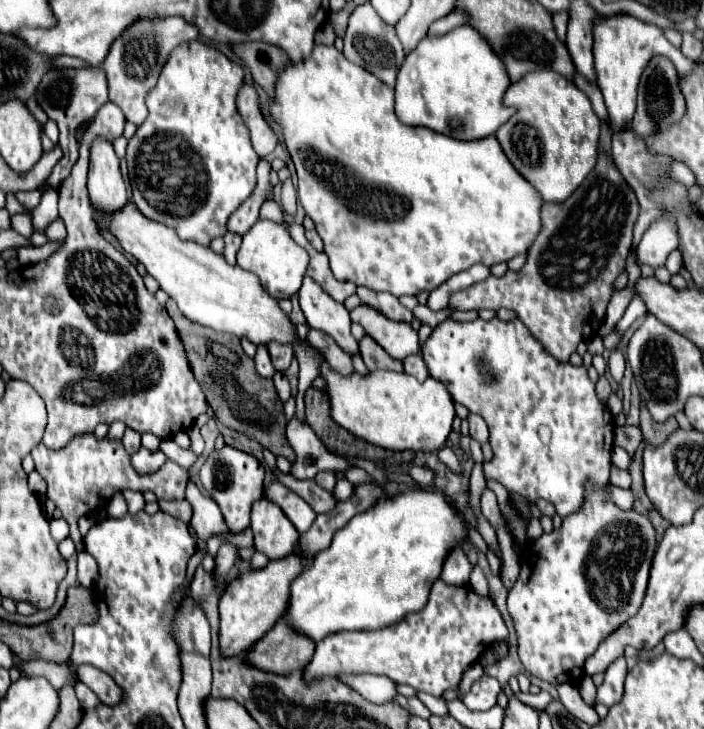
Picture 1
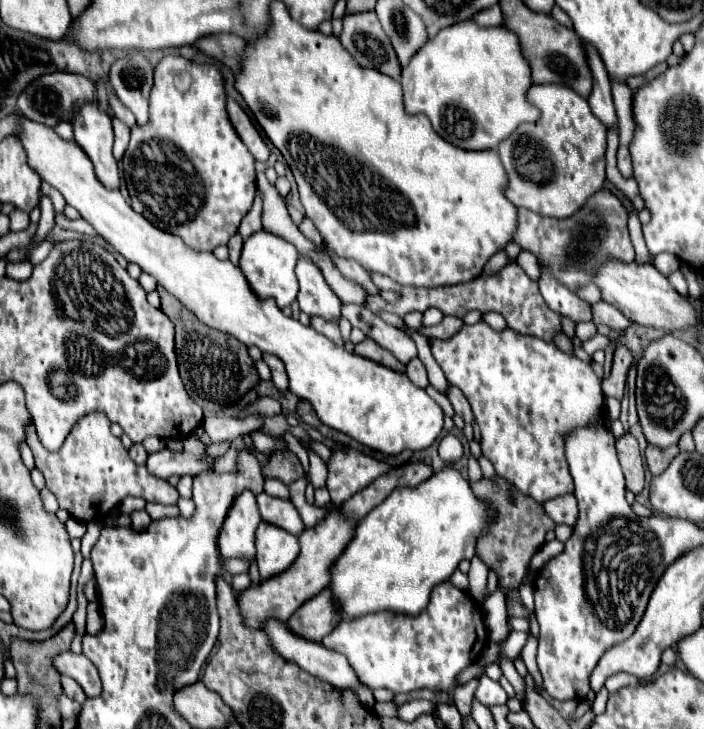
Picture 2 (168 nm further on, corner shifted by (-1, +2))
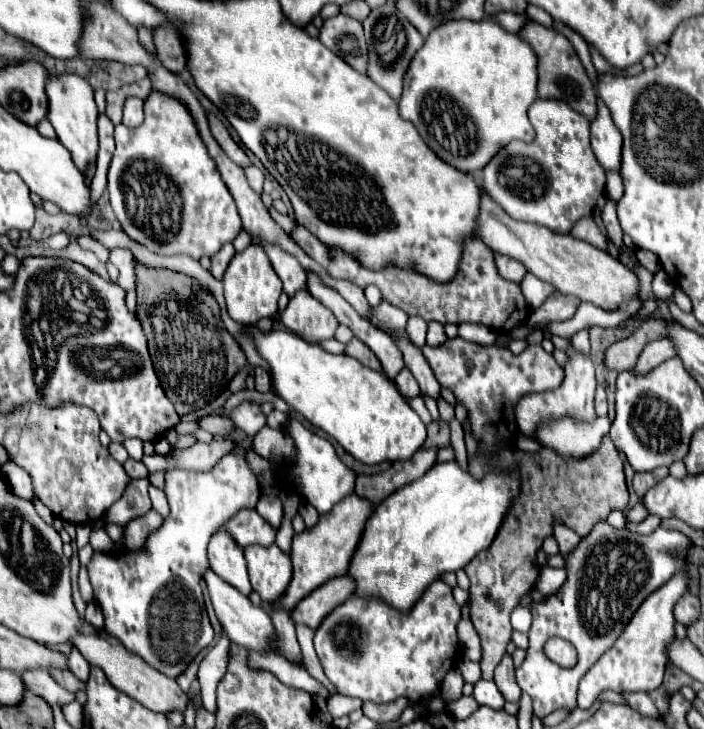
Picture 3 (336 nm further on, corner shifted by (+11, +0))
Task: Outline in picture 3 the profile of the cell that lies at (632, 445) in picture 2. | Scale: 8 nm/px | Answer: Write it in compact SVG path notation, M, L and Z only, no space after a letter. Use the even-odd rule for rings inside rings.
M606 434L600 442L600 448L590 454L590 456L582 456L578 458L562 458L558 452L554 452L552 448L542 448L536 454L530 452L522 452L518 448L506 448L500 452L498 458L488 460L482 458L482 454L476 454L470 462L468 462L470 474L476 480L482 480L488 472L518 472L520 476L520 494L518 498L512 502L512 506L508 508L508 514L504 516L504 522L494 538L494 542L490 544L490 548L486 552L480 552L472 558L472 562L464 568L472 586L470 586L470 598L472 598L472 624L478 630L480 638L482 638L482 678L484 680L492 680L494 676L494 668L500 664L500 660L506 654L506 646L510 642L512 636L512 624L510 624L510 612L518 606L520 596L524 596L536 582L536 576L540 570L534 570L536 566L536 552L542 546L542 540L546 536L552 534L552 518L564 518L564 522L568 522L568 526L572 526L580 536L588 534L588 530L592 528L592 522L596 522L596 518L606 518L610 510L626 510L628 508L628 488L626 488L626 478L624 478L624 464L620 458L620 452L616 450L614 442L610 440L610 436Z

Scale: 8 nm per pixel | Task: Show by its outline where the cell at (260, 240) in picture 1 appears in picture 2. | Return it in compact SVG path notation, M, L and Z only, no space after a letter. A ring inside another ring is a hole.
M262 230L244 242L242 256L240 256L240 270L244 272L252 292L256 292L256 296L274 298L278 308L284 308L284 306L290 306L298 294L298 284L296 284L296 276L294 276L296 260L298 260L298 252L290 242Z

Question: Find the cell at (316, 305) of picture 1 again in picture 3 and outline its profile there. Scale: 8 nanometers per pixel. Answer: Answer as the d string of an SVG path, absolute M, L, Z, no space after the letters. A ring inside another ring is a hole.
M252 238L252 242L256 244L262 244L276 274L280 276L282 284L284 284L284 292L288 294L288 298L292 298L296 292L300 290L306 290L308 288L308 278L306 278L306 270L296 262L296 258L292 258L290 254L286 254L284 250L280 250L278 246L272 246L272 244L264 244L256 238Z

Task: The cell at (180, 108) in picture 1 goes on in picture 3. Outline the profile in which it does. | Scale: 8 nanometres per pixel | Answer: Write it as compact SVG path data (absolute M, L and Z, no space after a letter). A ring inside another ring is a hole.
M154 90L144 102L144 112L146 120L140 128L118 124L114 132L116 152L108 170L108 192L122 230L156 254L188 254L194 260L214 256L222 244L232 242L242 230L242 220L236 204L232 202L232 194L228 186L224 186L216 162L210 158L208 148L200 140L196 122L184 102Z

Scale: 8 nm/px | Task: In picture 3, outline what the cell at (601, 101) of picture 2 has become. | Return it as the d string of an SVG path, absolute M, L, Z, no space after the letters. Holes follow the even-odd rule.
M598 98L598 112L596 118L590 122L592 132L592 150L598 158L598 162L606 170L618 170L620 166L620 148L622 148L622 134L616 130L610 110L604 106L604 102Z

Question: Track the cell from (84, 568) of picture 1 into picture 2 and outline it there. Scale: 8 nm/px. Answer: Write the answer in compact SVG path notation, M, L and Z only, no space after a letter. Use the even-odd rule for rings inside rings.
M90 522L90 524L88 524L88 530L86 530L84 538L82 538L82 556L84 556L84 558L90 556L90 550L92 550L92 546L96 544L98 536L100 536L100 524L98 524L98 522Z

